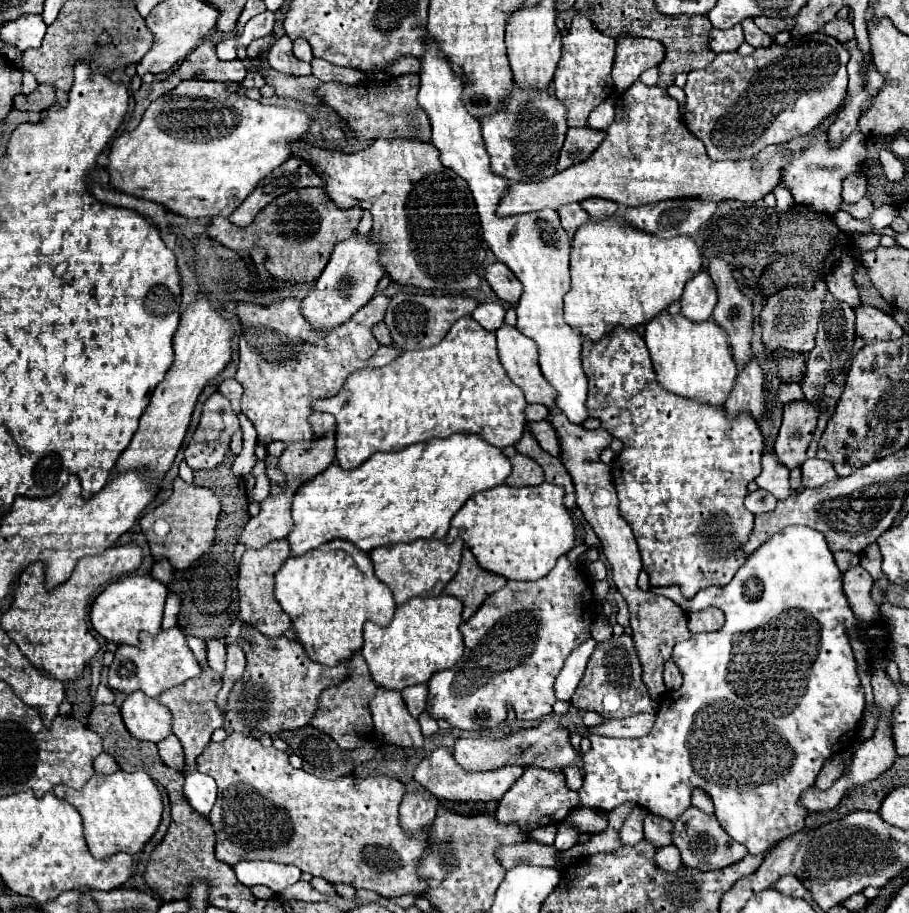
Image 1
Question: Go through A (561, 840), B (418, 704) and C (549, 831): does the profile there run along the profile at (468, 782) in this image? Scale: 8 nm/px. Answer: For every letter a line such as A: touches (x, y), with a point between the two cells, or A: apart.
A: apart
B: apart
C: apart

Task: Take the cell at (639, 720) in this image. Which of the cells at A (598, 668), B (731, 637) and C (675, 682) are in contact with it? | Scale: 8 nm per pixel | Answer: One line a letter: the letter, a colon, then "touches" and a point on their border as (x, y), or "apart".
A: touches (630, 715)
B: touches (624, 737)
C: apart

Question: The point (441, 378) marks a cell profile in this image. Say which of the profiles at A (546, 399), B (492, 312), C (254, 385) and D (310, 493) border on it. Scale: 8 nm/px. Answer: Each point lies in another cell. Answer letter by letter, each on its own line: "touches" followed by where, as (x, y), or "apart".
A: touches (506, 371)
B: touches (481, 324)
C: touches (335, 394)
D: touches (419, 442)

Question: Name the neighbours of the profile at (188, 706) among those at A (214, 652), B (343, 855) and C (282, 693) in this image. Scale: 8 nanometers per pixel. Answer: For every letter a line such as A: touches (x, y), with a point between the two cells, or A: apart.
A: touches (213, 671)
B: touches (200, 754)
C: touches (223, 719)

